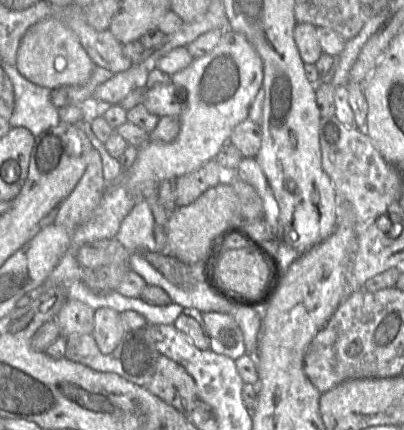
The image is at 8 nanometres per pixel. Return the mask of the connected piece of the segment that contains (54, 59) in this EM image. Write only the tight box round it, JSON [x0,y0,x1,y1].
[16,18,94,90]

